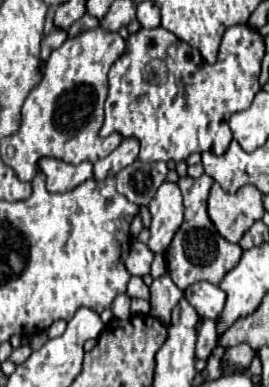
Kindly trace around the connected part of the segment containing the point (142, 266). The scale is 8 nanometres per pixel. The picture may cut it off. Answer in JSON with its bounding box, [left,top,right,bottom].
[126,242,154,276]

